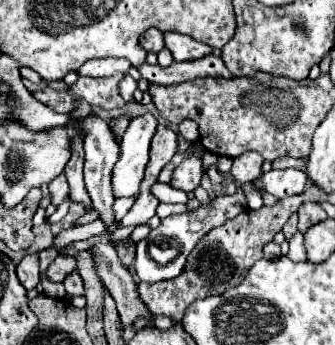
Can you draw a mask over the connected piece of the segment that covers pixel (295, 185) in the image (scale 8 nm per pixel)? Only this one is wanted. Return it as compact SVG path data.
M294 168L270 170L254 180L258 192L268 192L276 198L302 194L306 190L306 184L308 184L308 176L302 170L294 170Z

